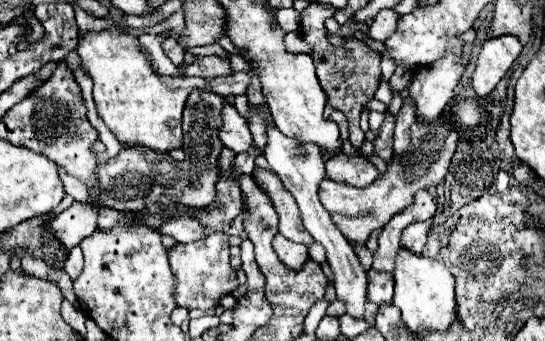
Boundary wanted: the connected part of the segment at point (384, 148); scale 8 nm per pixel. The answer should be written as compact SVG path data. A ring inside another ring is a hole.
M386 112L386 118L378 130L378 136L374 138L374 154L380 156L384 162L390 162L394 156L394 148L392 148L392 134L394 134L394 114Z

